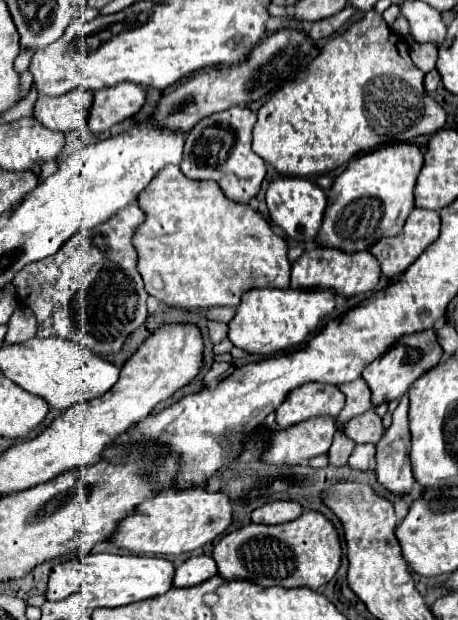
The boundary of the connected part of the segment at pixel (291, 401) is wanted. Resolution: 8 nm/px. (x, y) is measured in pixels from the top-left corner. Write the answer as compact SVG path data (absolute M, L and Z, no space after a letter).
M306 383L294 389L276 409L276 425L280 429L298 425L312 417L336 419L344 405L344 393L336 385Z

